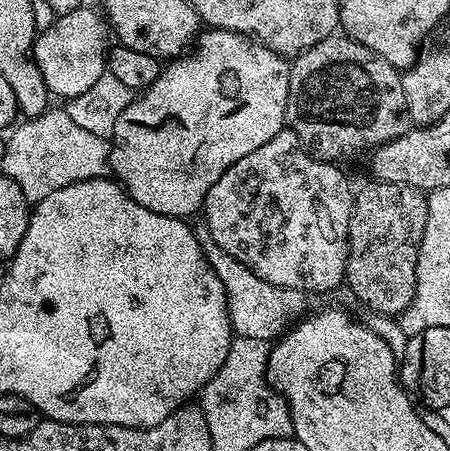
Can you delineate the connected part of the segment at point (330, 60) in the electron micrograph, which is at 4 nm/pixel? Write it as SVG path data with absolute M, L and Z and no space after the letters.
M344 33L329 35L319 45L311 45L292 60L289 73L289 96L285 121L294 131L310 155L326 161L341 161L344 155L372 152L387 141L410 130L407 97L403 97L402 72L371 49L349 38Z

